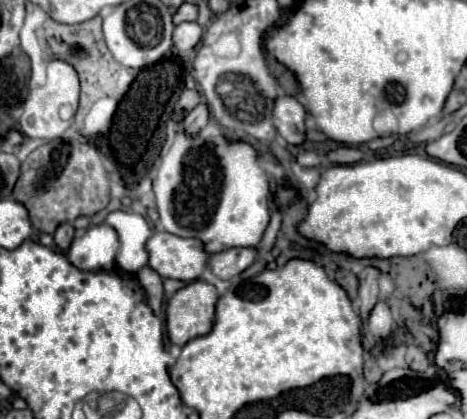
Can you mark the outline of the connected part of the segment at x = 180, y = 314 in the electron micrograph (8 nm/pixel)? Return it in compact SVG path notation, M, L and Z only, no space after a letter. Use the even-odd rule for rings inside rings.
M202 280L182 286L168 302L166 330L172 344L184 346L192 338L204 336L212 330L218 292L212 284Z

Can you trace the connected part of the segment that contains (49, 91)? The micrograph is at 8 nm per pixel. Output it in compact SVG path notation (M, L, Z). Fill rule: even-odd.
M52 60L48 64L46 84L32 90L28 100L24 102L24 114L20 120L22 132L28 138L38 138L38 140L58 138L64 130L72 126L72 118L78 108L78 96L80 96L80 80L78 80L76 70L64 60Z

